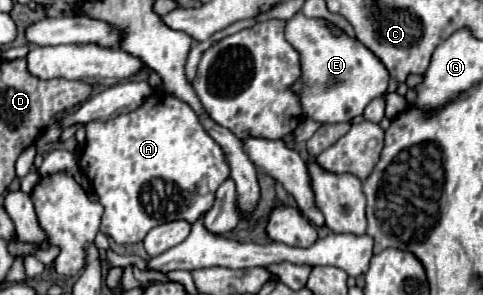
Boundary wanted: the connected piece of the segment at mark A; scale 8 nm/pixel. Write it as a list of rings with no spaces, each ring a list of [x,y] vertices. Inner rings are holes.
[[[154,93],[142,107],[118,115],[110,121],[94,121],[86,125],[86,147],[80,153],[80,169],[88,177],[98,195],[104,215],[100,231],[112,237],[118,245],[142,241],[152,227],[162,223],[172,223],[174,219],[186,219],[186,223],[196,223],[214,205],[216,189],[230,177],[230,165],[222,147],[206,133],[196,113],[168,93]]]

